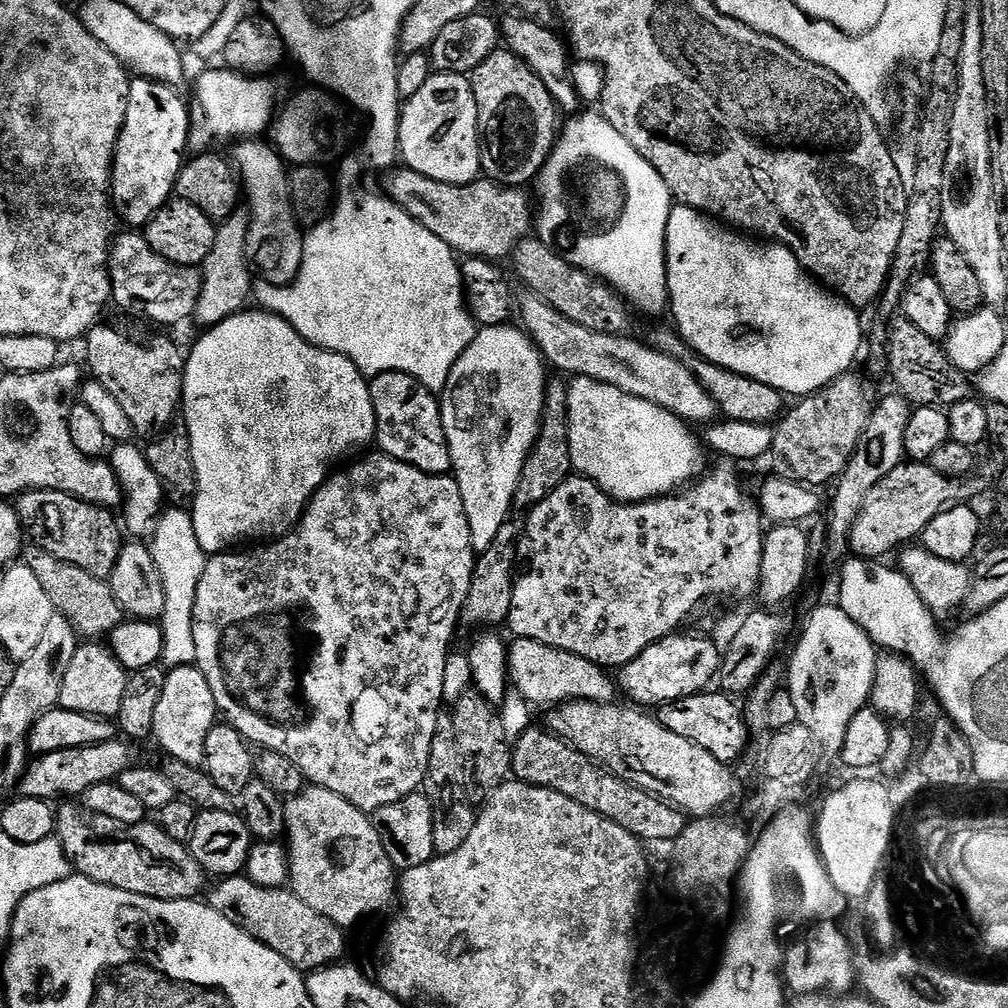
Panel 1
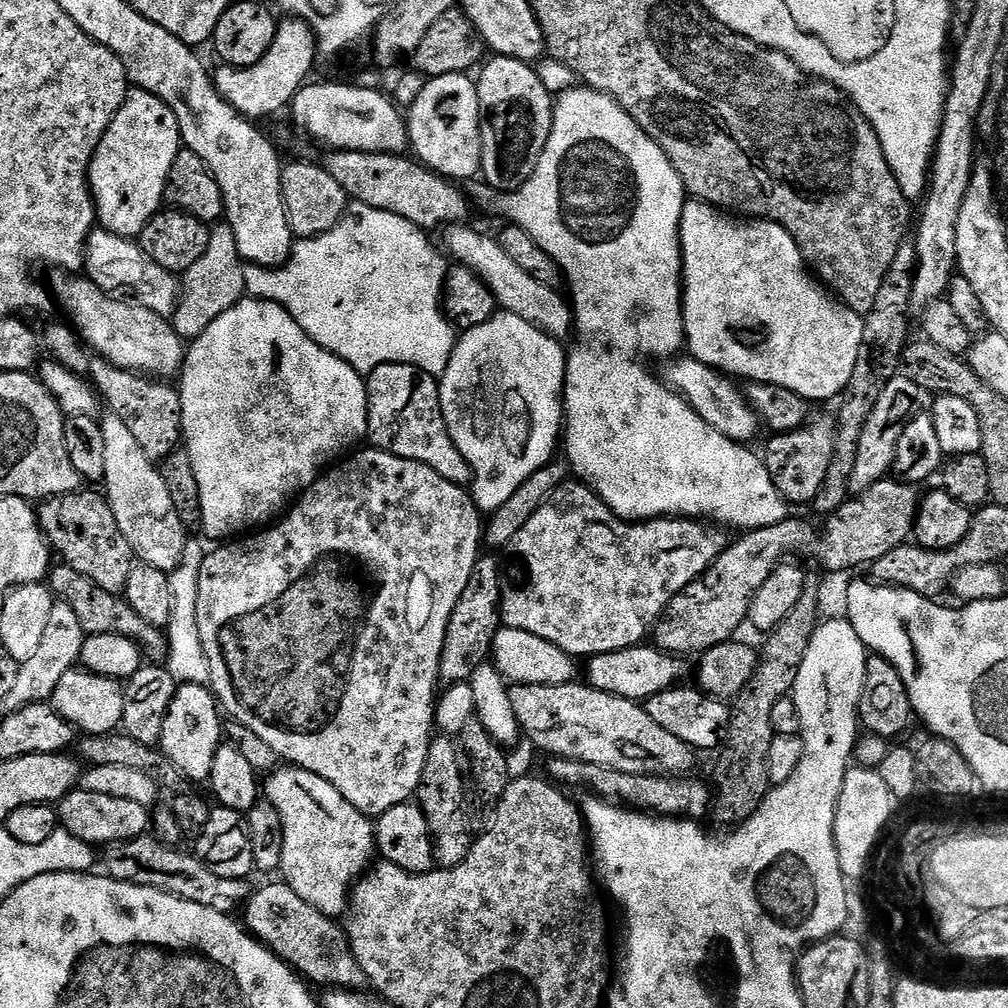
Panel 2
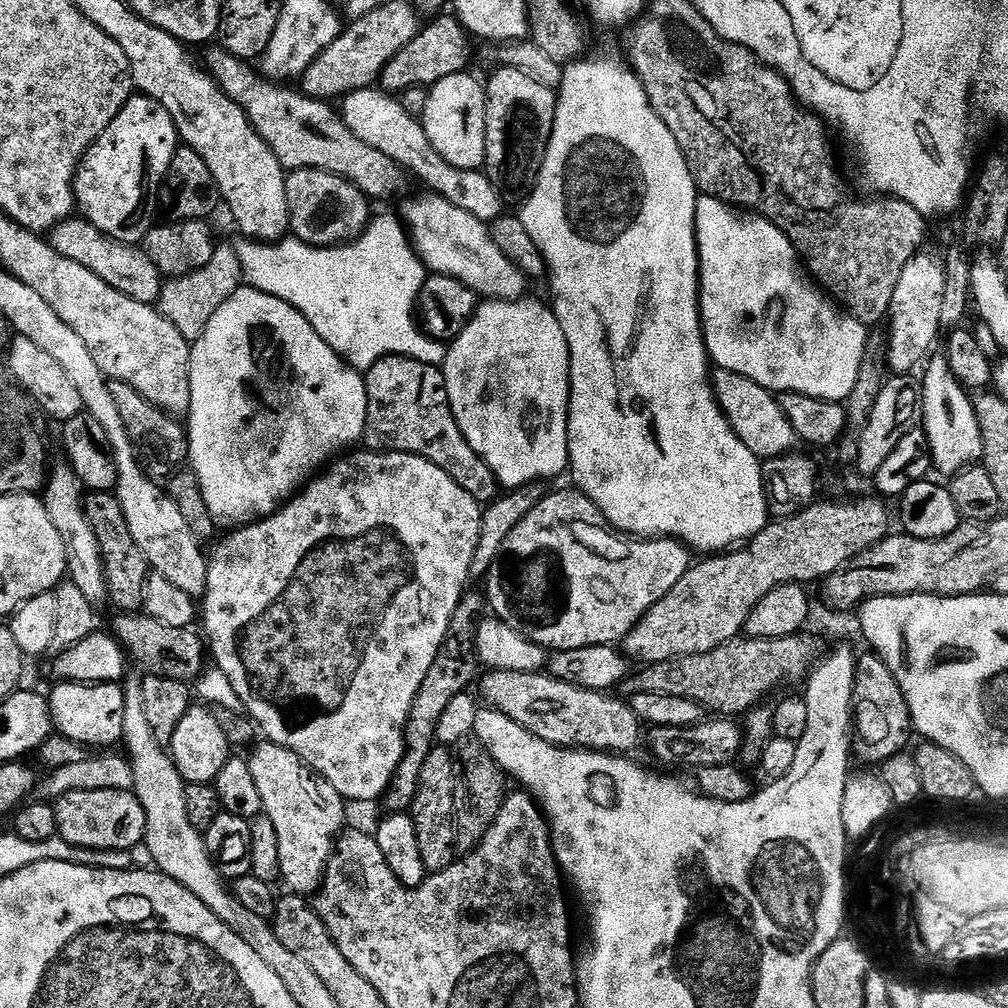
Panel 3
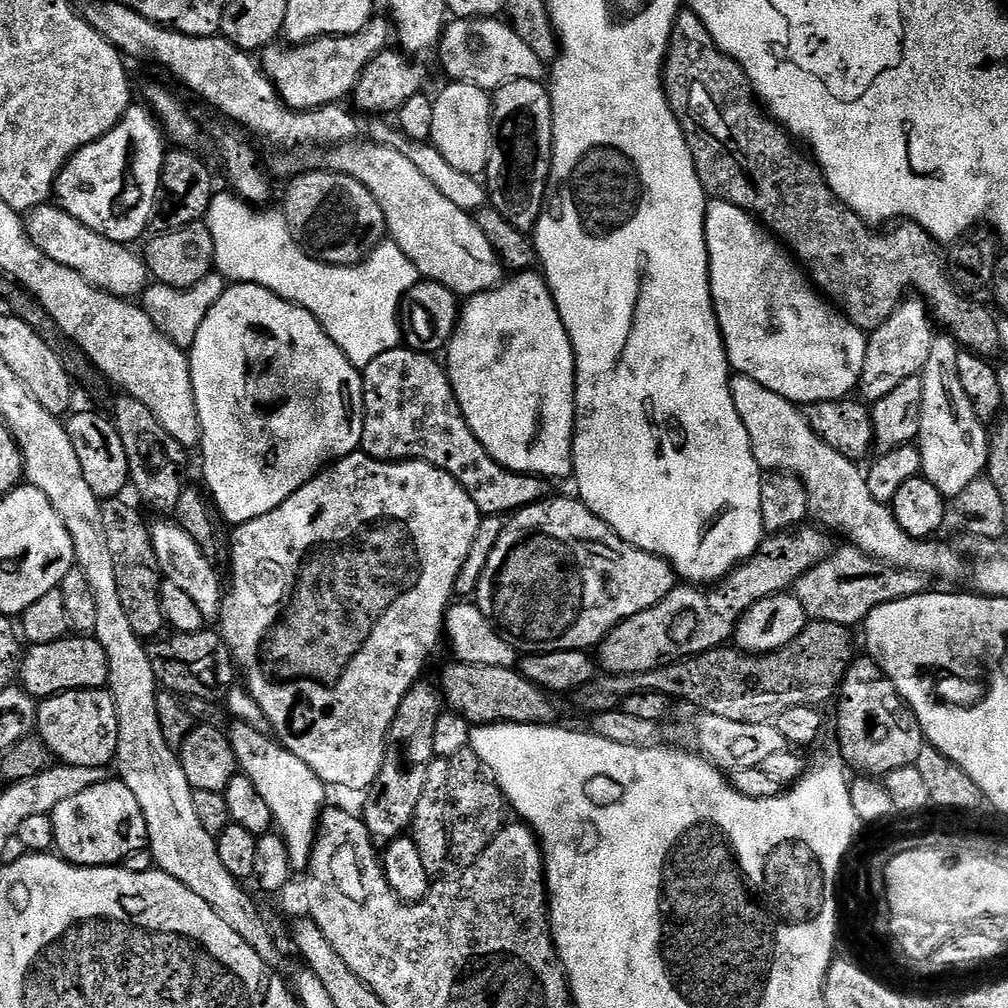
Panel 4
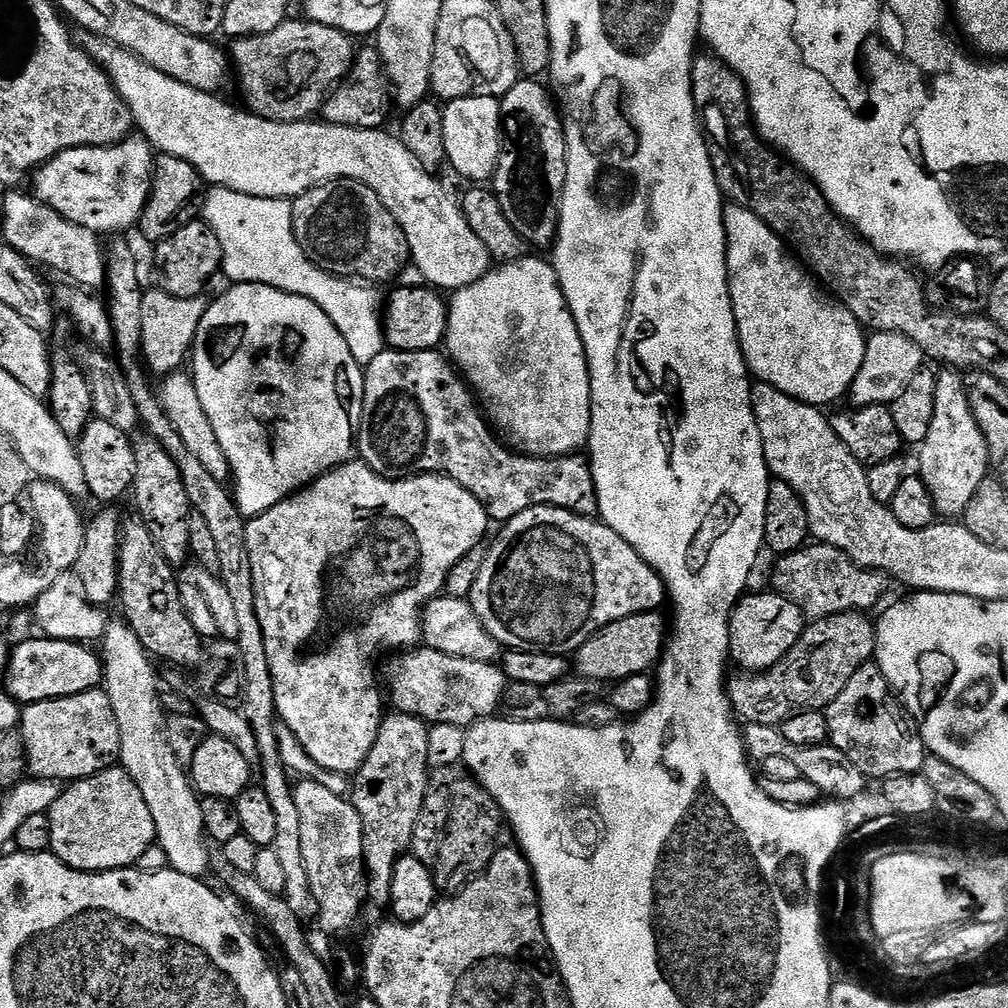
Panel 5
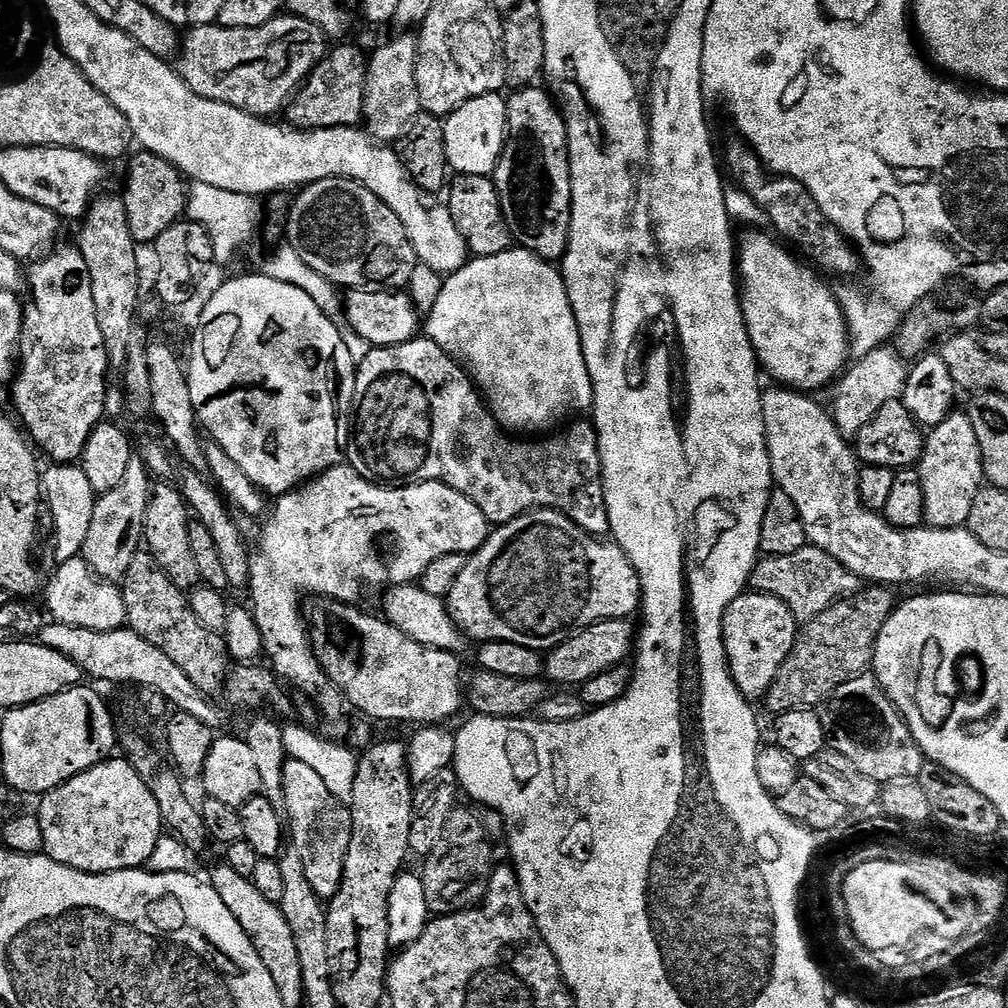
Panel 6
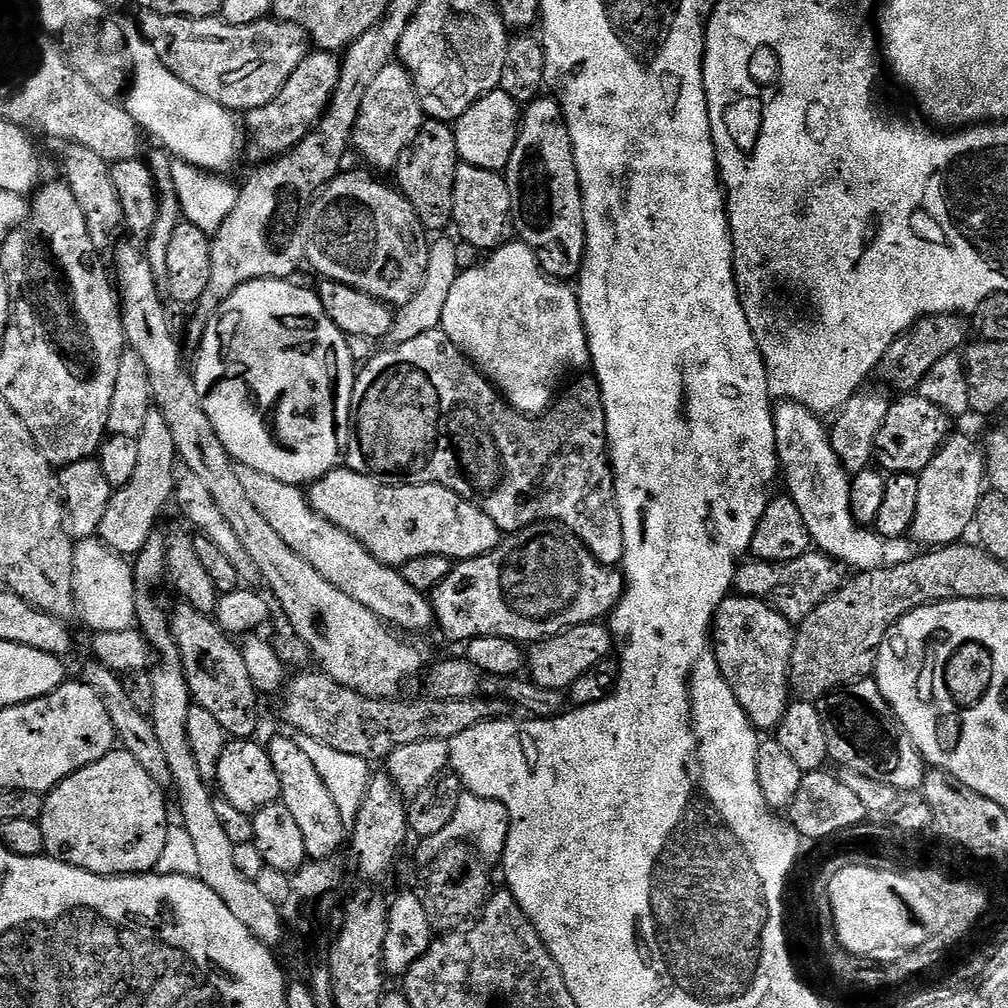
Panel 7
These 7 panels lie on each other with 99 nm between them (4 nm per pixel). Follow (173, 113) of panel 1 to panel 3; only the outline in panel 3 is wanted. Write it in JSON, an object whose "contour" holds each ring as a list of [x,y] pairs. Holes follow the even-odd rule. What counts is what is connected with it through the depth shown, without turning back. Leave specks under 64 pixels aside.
{"contour":[[[133,94],[122,106],[122,110],[102,130],[102,134],[88,148],[80,160],[72,189],[76,195],[76,208],[83,219],[90,221],[102,234],[114,238],[123,244],[139,245],[146,233],[154,226],[152,215],[156,212],[156,199],[165,183],[170,158],[174,158],[178,147],[176,123],[170,118],[170,110],[154,98],[143,94]]]}

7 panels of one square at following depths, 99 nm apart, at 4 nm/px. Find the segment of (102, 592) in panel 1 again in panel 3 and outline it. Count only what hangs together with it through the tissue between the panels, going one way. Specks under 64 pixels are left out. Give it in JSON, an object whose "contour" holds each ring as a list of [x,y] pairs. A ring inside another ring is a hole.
{"contour":[[[126,612],[113,615],[113,617],[112,628],[110,627],[111,635],[116,637],[120,647],[124,649],[127,659],[131,663],[133,660],[140,666],[141,673],[158,678],[192,682],[205,671],[206,644],[199,635],[195,636],[195,631],[174,626],[162,626],[162,622],[139,613]]]}

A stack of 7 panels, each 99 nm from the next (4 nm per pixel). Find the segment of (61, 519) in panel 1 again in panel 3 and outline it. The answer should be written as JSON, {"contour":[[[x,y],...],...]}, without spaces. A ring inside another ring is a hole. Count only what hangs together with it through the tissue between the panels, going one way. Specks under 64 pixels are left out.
{"contour":[[[94,492],[84,501],[84,513],[100,543],[100,557],[104,563],[111,607],[116,607],[115,611],[120,614],[139,613],[144,607],[144,584],[149,578],[150,569],[142,550],[138,550],[138,546],[134,546],[134,538],[130,538],[130,526],[126,526],[126,514],[122,514],[122,506],[116,501],[112,492]]]}

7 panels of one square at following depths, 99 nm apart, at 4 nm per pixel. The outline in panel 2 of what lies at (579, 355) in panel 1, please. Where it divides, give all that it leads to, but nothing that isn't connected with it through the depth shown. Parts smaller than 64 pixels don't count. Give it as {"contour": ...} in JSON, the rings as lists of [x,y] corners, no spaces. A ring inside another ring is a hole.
{"contour":[[[452,226],[443,233],[447,255],[455,263],[466,266],[490,286],[497,305],[503,311],[510,314],[518,314],[518,318],[526,318],[534,326],[538,326],[547,336],[564,338],[567,332],[571,333],[574,328],[574,317],[567,299],[564,300],[556,293],[557,289],[551,284],[538,282],[538,278],[530,278],[526,270],[521,270],[502,250],[499,239],[495,235],[483,236],[468,226]],[[672,358],[667,361],[668,369],[662,372],[665,384],[674,392],[680,393],[684,401],[701,416],[714,430],[726,434],[726,438],[738,444],[747,445],[748,440],[756,436],[758,421],[756,412],[748,405],[747,395],[742,391],[741,385],[735,379],[729,378],[725,373],[691,358]]]}

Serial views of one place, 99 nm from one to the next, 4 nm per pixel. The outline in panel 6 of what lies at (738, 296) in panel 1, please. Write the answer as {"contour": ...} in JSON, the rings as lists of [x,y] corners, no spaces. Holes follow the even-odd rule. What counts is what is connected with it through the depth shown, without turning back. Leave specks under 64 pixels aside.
{"contour":[[[760,230],[745,231],[748,233],[738,240],[740,309],[756,363],[776,379],[773,381],[805,394],[815,393],[815,388],[826,387],[832,379],[833,383],[849,363],[850,337],[844,311],[826,281],[798,264],[775,235],[756,231]]]}

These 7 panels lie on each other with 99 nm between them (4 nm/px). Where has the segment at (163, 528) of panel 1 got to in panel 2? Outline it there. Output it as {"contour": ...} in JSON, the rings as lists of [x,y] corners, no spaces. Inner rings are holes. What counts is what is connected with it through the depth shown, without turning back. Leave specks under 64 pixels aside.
{"contour":[[[192,542],[185,543],[184,557],[172,573],[170,573],[170,590],[172,591],[172,613],[166,629],[168,637],[168,672],[181,684],[208,684],[210,666],[206,662],[206,650],[202,650],[202,638],[198,638],[198,578],[200,567],[206,555]]]}

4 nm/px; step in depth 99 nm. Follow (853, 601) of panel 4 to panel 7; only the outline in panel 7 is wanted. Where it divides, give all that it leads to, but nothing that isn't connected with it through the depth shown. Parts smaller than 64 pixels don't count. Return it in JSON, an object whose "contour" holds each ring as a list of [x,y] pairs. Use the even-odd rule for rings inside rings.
{"contour":[[[810,550],[790,562],[778,562],[777,564],[748,558],[737,567],[734,588],[741,596],[749,596],[760,600],[763,604],[769,604],[771,608],[778,610],[778,614],[782,614],[782,618],[786,618],[789,624],[799,626],[803,620],[810,618],[810,614],[814,614],[814,610],[818,610],[818,606],[822,606],[822,602],[826,602],[826,598],[830,598],[839,590],[842,583],[840,571],[842,571],[841,565],[819,550]]]}

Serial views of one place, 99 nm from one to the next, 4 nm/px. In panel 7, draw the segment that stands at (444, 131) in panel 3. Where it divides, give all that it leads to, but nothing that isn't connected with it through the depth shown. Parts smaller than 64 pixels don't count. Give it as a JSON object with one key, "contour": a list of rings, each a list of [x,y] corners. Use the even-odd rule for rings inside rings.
{"contour":[[[502,91],[488,92],[470,110],[455,121],[456,152],[465,165],[481,168],[484,174],[500,174],[510,162],[510,154],[516,145],[516,135],[520,132],[521,105],[510,94]]]}

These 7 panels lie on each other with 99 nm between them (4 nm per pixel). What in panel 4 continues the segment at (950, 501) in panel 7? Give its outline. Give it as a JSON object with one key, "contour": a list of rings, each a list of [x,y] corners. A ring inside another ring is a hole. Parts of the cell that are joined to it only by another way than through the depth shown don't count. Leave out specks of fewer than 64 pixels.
{"contour":[[[951,334],[940,335],[933,339],[930,358],[926,358],[926,366],[922,373],[924,390],[918,447],[923,460],[921,471],[924,479],[938,486],[938,490],[944,497],[959,498],[962,490],[970,486],[970,482],[985,475],[990,451],[990,432],[984,429],[984,424],[980,421],[981,413],[970,402],[966,390],[962,390],[962,378],[958,378],[958,354],[962,350],[960,345]]]}

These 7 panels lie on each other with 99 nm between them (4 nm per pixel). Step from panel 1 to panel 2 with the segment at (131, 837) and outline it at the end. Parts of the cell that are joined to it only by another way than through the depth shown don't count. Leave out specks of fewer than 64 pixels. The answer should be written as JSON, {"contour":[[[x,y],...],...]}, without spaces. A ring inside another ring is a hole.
{"contour":[[[145,834],[134,838],[133,840],[123,840],[120,844],[109,844],[102,852],[102,868],[107,875],[113,880],[121,880],[122,882],[130,882],[138,886],[146,886],[147,888],[157,888],[163,892],[169,892],[175,896],[181,896],[186,902],[198,902],[198,906],[206,906],[213,908],[225,914],[232,914],[243,909],[248,903],[248,897],[252,895],[254,888],[248,880],[239,880],[238,878],[218,878],[218,874],[206,870],[204,863],[195,856],[184,852],[176,846],[169,846],[163,840],[152,834]]]}

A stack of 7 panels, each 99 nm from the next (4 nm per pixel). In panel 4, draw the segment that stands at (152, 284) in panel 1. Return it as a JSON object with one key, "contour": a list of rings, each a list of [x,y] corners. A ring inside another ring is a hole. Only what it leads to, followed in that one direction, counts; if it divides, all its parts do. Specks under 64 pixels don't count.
{"contour":[[[49,202],[40,208],[33,208],[31,212],[27,213],[26,227],[28,237],[32,239],[34,246],[38,246],[38,250],[42,250],[42,254],[46,254],[46,258],[54,258],[54,262],[58,262],[58,266],[70,266],[70,270],[74,270],[74,274],[82,274],[82,278],[86,278],[86,282],[90,282],[90,286],[108,292],[111,296],[136,298],[150,283],[148,268],[137,253],[136,256],[132,253],[133,249],[129,245],[110,242],[106,238],[102,238],[102,234],[94,234],[94,230],[90,230],[90,226],[82,226],[82,222],[78,222],[78,218],[70,218],[70,214],[66,214],[55,203]]]}

